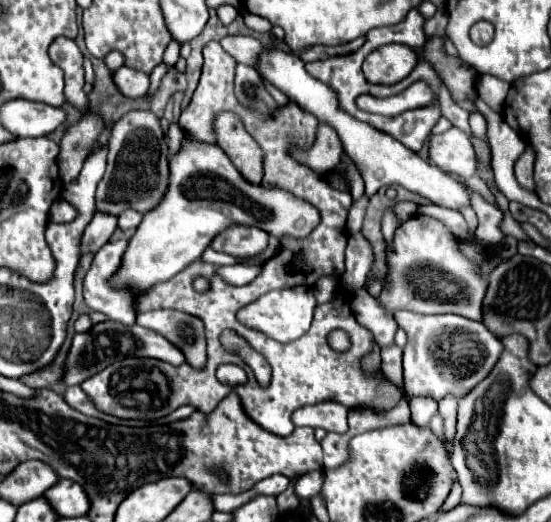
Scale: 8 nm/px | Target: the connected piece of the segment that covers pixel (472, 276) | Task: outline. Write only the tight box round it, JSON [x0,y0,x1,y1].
[351,216,501,346]

